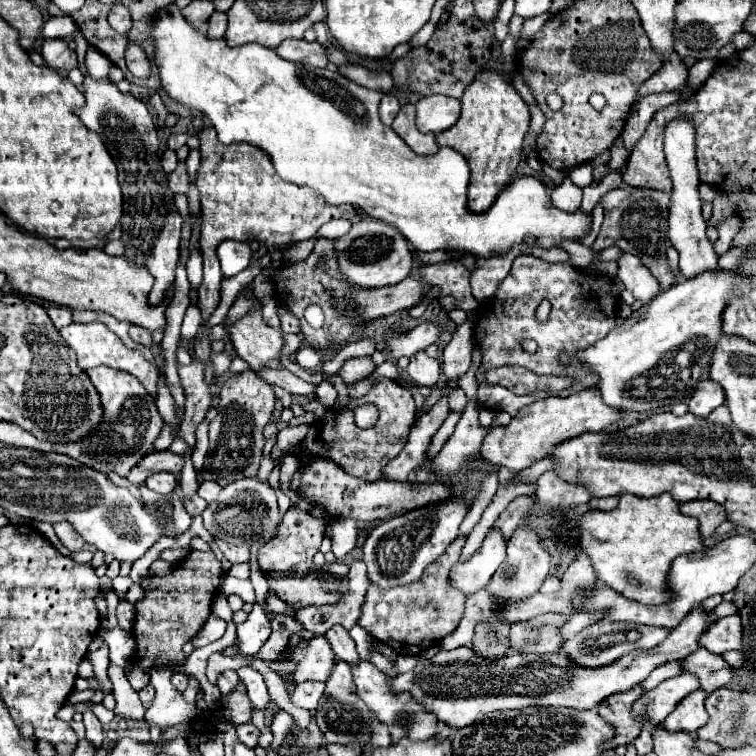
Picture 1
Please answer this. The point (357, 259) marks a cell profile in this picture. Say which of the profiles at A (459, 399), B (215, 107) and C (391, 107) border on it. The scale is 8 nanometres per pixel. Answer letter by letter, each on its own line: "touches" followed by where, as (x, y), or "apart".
A: apart
B: touches (394, 227)
C: apart

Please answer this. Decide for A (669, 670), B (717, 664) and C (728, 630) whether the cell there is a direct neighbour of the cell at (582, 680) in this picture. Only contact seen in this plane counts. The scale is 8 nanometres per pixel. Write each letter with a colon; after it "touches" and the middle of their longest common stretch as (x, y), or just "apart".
A: touches (659, 665)
B: touches (691, 653)
C: touches (704, 632)

